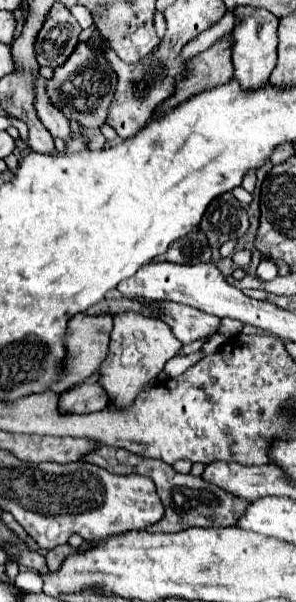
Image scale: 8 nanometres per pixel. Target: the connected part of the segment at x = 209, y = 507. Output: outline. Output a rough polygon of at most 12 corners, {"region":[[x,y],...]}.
{"region":[[106,444],[86,456],[154,480],[164,518],[148,532],[236,526],[248,502],[162,460]]}

